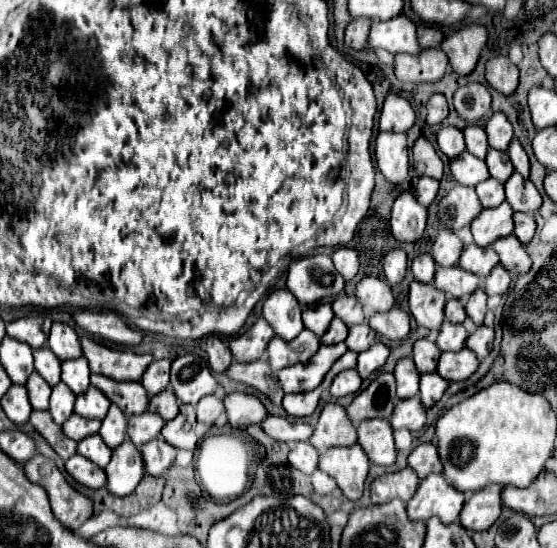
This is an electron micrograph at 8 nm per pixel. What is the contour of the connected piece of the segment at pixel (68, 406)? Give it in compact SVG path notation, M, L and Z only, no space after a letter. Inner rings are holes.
M57 383L53 387L51 407L49 407L53 421L57 421L57 425L65 423L67 417L73 413L73 403L75 403L75 393L71 393L71 389L65 383Z

